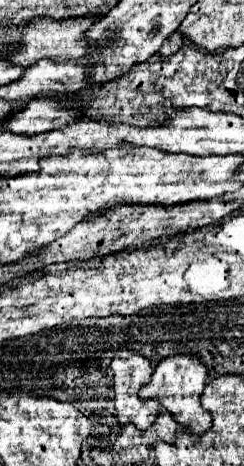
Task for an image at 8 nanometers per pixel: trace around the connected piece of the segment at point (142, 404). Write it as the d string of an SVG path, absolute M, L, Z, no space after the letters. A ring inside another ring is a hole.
M116 349L114 351L114 359L112 359L112 371L114 371L114 393L116 393L116 411L118 411L118 421L122 425L126 423L134 423L138 429L148 429L156 415L162 411L162 405L158 405L158 399L140 399L138 397L138 391L142 387L142 383L148 383L150 381L150 371L152 371L152 365L150 361L140 355L138 351L132 351L132 349Z

